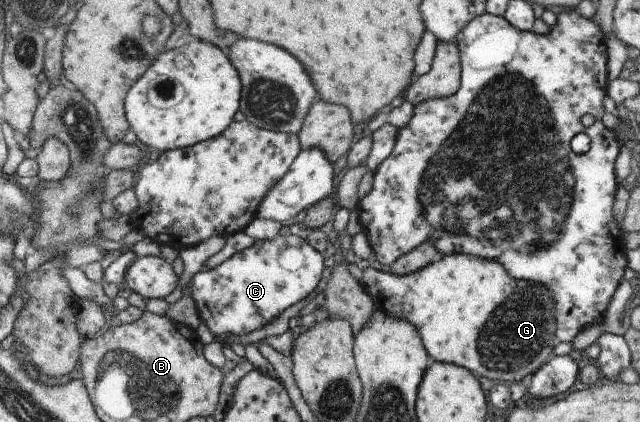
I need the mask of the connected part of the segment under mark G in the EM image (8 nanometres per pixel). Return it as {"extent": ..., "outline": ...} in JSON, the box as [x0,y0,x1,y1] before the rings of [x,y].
{"extent":[358,252,556,384],"outline":[[[452,252],[408,275],[392,275],[390,271],[367,267],[361,271],[358,282],[376,310],[390,313],[398,321],[404,319],[408,325],[416,327],[430,362],[450,363],[474,375],[510,384],[527,380],[552,356],[556,344],[552,295],[540,285],[514,281],[496,261]]]}

